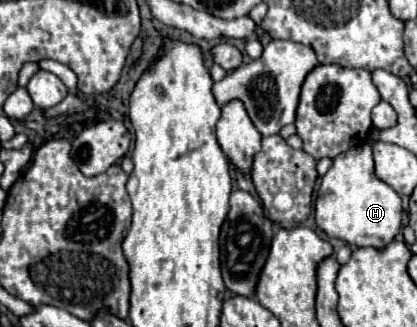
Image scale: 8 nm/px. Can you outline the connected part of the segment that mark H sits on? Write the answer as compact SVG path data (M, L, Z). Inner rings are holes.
M355 146L339 154L329 172L321 180L315 200L315 222L331 238L345 240L351 246L383 248L401 230L401 198L399 194L375 176L371 146Z

